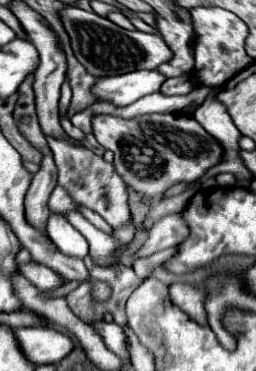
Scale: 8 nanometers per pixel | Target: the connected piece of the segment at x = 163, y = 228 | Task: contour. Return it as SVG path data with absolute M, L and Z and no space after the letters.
M180 213L162 217L162 219L150 229L148 241L136 251L134 257L136 257L136 259L142 259L142 257L150 257L150 255L156 253L156 251L174 247L174 245L182 243L182 239L186 239L186 233L188 233L188 227L186 227L186 223L184 223L184 219L182 219Z

